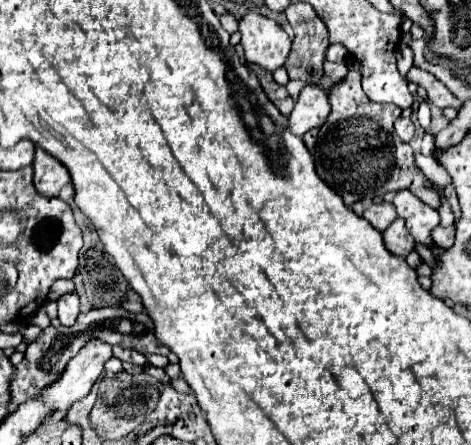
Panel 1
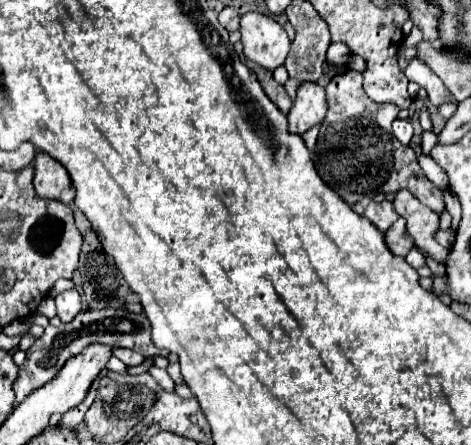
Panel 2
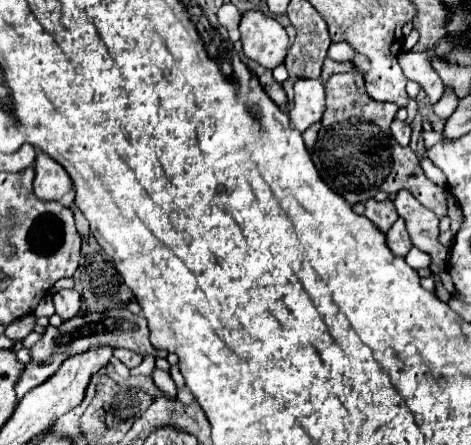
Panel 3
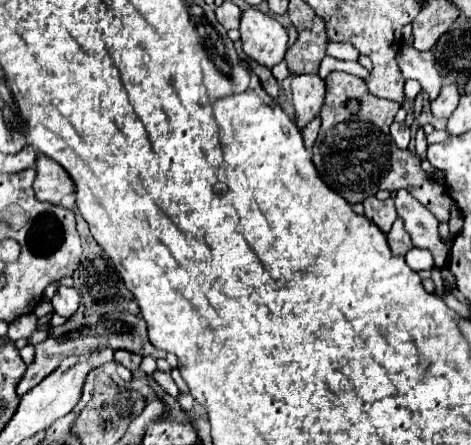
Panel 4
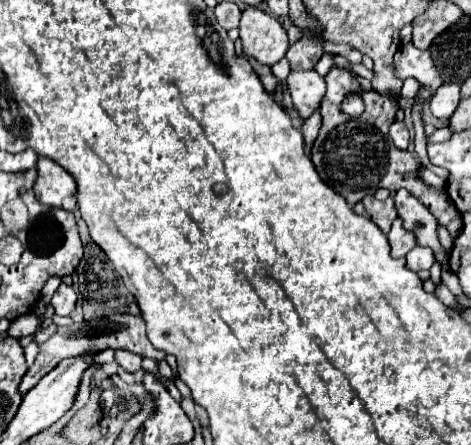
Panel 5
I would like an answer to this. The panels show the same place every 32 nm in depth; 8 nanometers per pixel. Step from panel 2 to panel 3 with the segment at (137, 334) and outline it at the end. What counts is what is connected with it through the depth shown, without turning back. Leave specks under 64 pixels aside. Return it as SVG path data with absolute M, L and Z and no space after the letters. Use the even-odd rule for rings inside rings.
M106 310L106 312L92 312L92 314L78 314L74 320L64 322L62 326L54 328L48 326L44 336L30 348L30 362L24 364L24 372L20 374L20 380L16 382L16 396L18 402L24 398L26 392L40 386L48 376L54 376L60 364L74 354L82 354L92 346L112 346L112 348L128 348L132 352L138 352L142 356L166 356L168 352L156 350L148 340L148 322L142 314L132 314L130 310Z

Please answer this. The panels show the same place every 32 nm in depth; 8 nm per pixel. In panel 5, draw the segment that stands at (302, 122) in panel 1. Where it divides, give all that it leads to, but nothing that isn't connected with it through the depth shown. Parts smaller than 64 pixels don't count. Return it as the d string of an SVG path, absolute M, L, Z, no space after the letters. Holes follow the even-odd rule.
M294 70L288 76L288 90L300 118L308 120L308 116L312 116L312 112L320 108L320 100L324 98L326 84L318 72Z

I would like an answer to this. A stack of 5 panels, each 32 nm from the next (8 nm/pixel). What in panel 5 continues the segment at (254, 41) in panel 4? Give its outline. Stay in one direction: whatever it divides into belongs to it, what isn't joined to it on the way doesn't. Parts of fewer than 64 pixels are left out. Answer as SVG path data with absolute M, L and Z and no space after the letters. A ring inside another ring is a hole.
M246 8L242 12L240 40L244 54L266 66L274 66L288 50L288 36L282 24L258 8Z

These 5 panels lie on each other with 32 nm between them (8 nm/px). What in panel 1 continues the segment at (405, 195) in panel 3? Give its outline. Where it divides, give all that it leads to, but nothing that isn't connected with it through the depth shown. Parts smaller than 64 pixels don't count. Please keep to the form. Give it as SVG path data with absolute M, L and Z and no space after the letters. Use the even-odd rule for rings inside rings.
M406 190L396 192L394 206L396 206L398 216L406 220L406 228L414 236L414 240L422 242L424 246L430 246L432 244L430 230L440 224L438 210L424 204L412 192L406 192Z

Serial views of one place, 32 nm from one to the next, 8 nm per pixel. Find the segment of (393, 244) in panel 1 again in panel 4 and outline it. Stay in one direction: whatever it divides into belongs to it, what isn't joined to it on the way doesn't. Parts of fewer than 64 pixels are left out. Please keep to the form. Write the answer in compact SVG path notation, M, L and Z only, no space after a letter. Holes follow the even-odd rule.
M400 220L394 222L392 230L390 230L386 236L388 236L390 250L392 250L392 254L396 254L396 256L404 256L404 254L412 248L412 240L410 240L408 232L404 230L404 222L400 222Z

